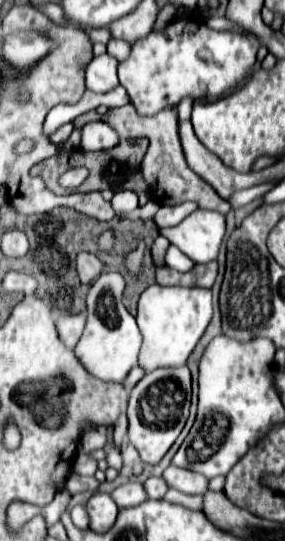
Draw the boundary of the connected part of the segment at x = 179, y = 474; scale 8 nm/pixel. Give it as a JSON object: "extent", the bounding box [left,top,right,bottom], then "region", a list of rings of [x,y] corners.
{"extent":[164,467,208,495],"region":[[[168,467],[164,471],[164,479],[170,487],[188,493],[188,495],[202,495],[208,491],[208,479],[204,475],[198,475],[196,471],[186,471],[182,467]]]}

